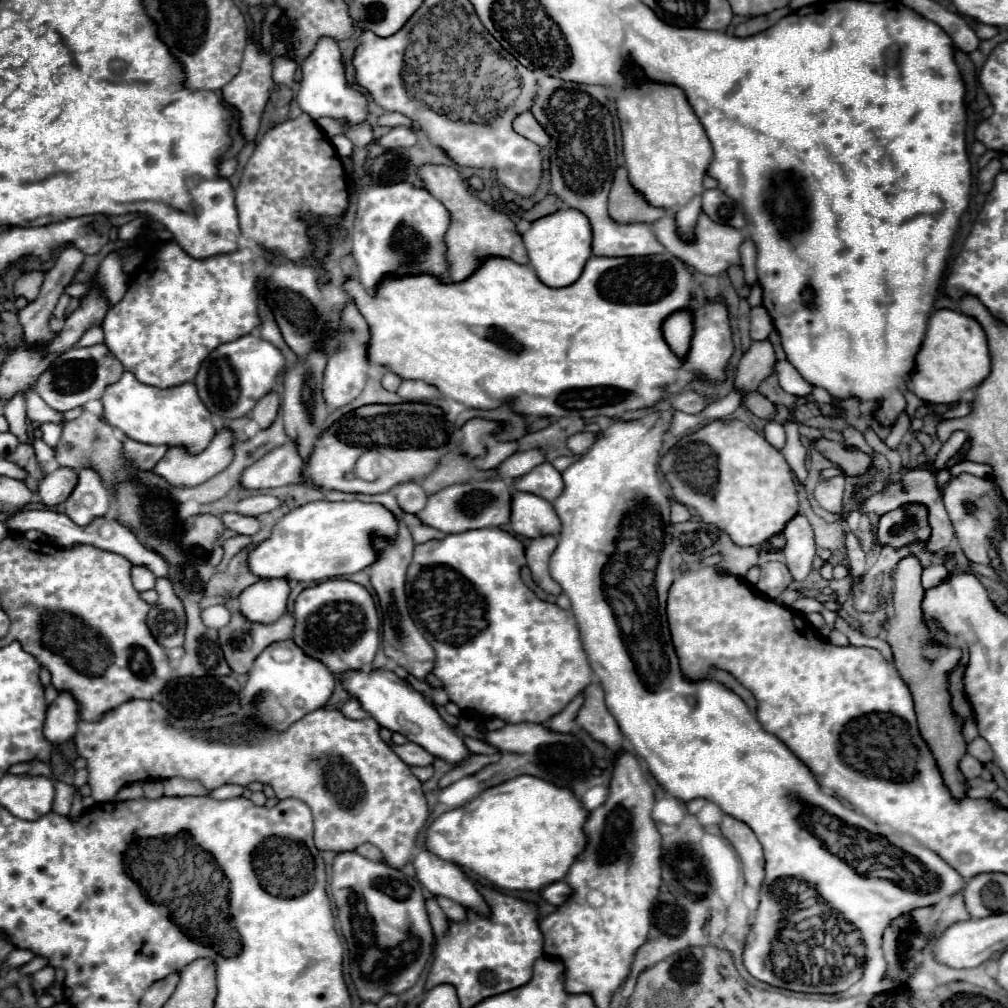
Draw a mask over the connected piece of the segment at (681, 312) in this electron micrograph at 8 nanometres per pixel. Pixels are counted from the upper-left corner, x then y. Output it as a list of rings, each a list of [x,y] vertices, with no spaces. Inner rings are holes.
[[[678,309],[662,321],[662,335],[676,357],[684,359],[690,351],[694,335],[694,313],[690,309]]]

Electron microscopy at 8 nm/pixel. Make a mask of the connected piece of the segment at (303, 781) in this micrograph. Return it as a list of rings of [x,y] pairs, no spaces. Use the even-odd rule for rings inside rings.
[[[134,699],[106,711],[98,721],[78,721],[74,743],[76,753],[88,763],[88,785],[96,803],[110,803],[124,785],[146,779],[180,777],[186,781],[200,781],[208,791],[228,783],[248,785],[260,781],[274,789],[278,801],[294,797],[312,809],[314,845],[320,851],[338,853],[356,849],[362,843],[372,843],[382,851],[386,865],[394,869],[402,869],[410,861],[418,831],[428,819],[426,799],[420,789],[422,783],[392,747],[382,741],[378,733],[380,725],[372,717],[354,721],[338,709],[318,709],[284,733],[260,733],[246,729],[246,723],[252,721],[242,715],[226,715],[206,723],[174,719],[158,701]]]

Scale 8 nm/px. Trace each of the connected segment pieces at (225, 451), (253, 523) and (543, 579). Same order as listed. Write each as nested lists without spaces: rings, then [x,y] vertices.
[[[220,429],[210,445],[198,455],[188,455],[182,447],[172,447],[162,461],[158,461],[154,473],[174,487],[196,487],[230,465],[232,439],[234,437],[228,429]]]
[[[224,513],[222,523],[242,535],[254,535],[260,529],[260,521],[256,517],[248,517],[248,515],[238,515],[238,513]]]
[[[542,535],[532,539],[530,545],[526,547],[526,565],[530,567],[532,579],[540,589],[544,589],[550,595],[562,593],[560,585],[548,573],[548,559],[556,549],[556,545],[558,545],[558,539],[554,535]]]

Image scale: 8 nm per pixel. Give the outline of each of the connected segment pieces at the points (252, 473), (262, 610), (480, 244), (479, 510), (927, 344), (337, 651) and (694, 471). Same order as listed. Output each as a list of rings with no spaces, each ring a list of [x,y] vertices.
[[[292,441],[270,451],[254,465],[246,467],[240,477],[242,489],[272,489],[304,483],[304,461],[300,459]]]
[[[260,579],[238,595],[238,611],[248,621],[258,621],[264,625],[274,623],[286,613],[288,593],[290,589],[286,579]]]
[[[428,163],[418,167],[418,177],[424,181],[424,189],[432,193],[438,201],[442,201],[442,205],[450,213],[450,227],[444,235],[444,243],[446,243],[446,265],[452,281],[462,281],[470,277],[480,265],[480,259],[492,255],[510,257],[516,263],[528,263],[522,237],[516,231],[512,219],[506,213],[496,211],[492,205],[472,195],[468,189],[468,181],[458,173],[456,167]]]
[[[474,481],[462,485],[450,485],[428,497],[428,505],[416,513],[422,525],[434,527],[442,533],[464,533],[470,529],[502,527],[510,517],[510,489],[506,481]]]
[[[940,309],[930,317],[928,331],[920,353],[916,355],[916,369],[910,379],[912,393],[926,403],[952,405],[958,403],[962,393],[976,389],[990,373],[990,355],[986,349],[986,335],[972,317]]]
[[[328,579],[304,589],[294,603],[294,643],[308,655],[322,661],[332,673],[364,669],[374,661],[380,646],[380,626],[372,595],[358,583]]]
[[[718,419],[696,433],[682,437],[660,461],[660,469],[666,475],[676,501],[698,511],[704,523],[714,523],[724,529],[736,545],[762,545],[772,535],[780,533],[788,519],[798,513],[798,493],[792,477],[792,469],[784,455],[774,449],[760,433],[752,431],[738,419]]]

